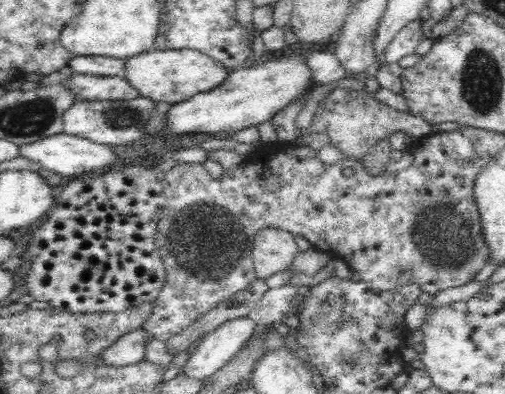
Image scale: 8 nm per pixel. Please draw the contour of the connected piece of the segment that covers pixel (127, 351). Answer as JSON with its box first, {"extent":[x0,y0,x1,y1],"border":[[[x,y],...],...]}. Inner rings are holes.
{"extent":[100,328,152,367],"border":[[[143,328],[126,333],[101,352],[100,360],[113,367],[144,365],[146,341],[152,336]]]}

